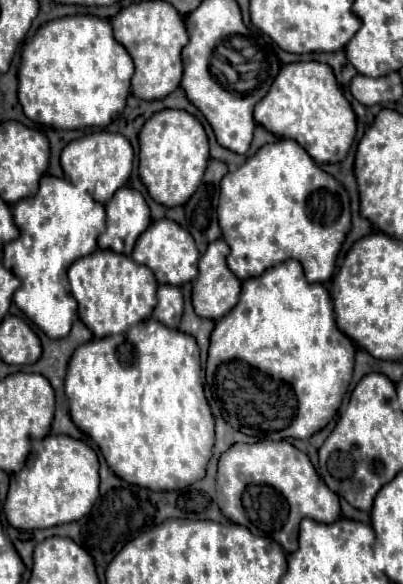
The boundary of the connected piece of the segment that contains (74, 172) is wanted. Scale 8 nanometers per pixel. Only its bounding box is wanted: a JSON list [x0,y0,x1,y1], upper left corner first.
[61,131,133,203]

